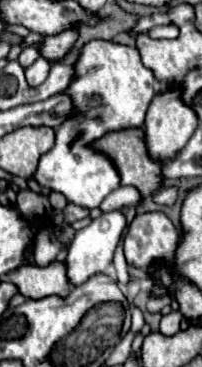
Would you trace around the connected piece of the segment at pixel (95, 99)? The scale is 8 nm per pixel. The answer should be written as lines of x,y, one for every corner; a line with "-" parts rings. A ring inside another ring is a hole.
113,41
87,43
75,67
77,75
67,93
73,97
75,109
81,109
81,113
67,117
55,131
55,145
41,157
33,179
45,189
65,195
69,203
83,209
95,209
113,189
119,187
119,173
115,171
115,165
105,155
93,151
89,143
107,131
141,127
145,111
155,97
155,77
141,63
135,47

